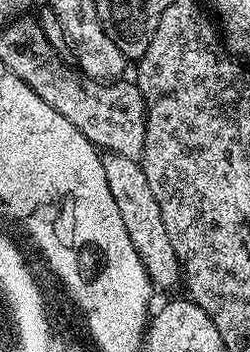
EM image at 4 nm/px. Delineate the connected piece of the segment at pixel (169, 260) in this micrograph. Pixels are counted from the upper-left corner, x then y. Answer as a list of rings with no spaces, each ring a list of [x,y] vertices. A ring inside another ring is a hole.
[[[103,152],[102,157],[105,182],[109,182],[109,190],[113,193],[113,202],[117,202],[121,222],[125,222],[125,230],[129,230],[129,242],[133,242],[152,285],[156,289],[171,288],[175,283],[178,285],[181,280],[179,259],[173,250],[173,242],[169,242],[169,234],[165,234],[165,222],[161,222],[161,206],[157,206],[157,198],[153,198],[153,189],[145,179],[142,163],[116,152]]]

